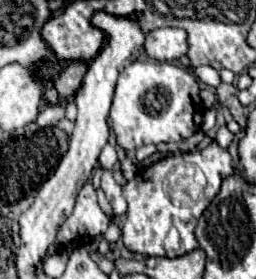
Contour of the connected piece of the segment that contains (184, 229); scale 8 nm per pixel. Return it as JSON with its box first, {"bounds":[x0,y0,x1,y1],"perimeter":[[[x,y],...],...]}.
{"bounds":[123,142,235,258],"perimeter":[[[217,142],[207,148],[187,154],[169,154],[147,170],[139,172],[133,180],[123,184],[123,196],[129,204],[127,220],[123,224],[123,244],[133,254],[179,258],[199,248],[195,226],[203,210],[217,196],[223,178],[235,172],[231,154]]]}

